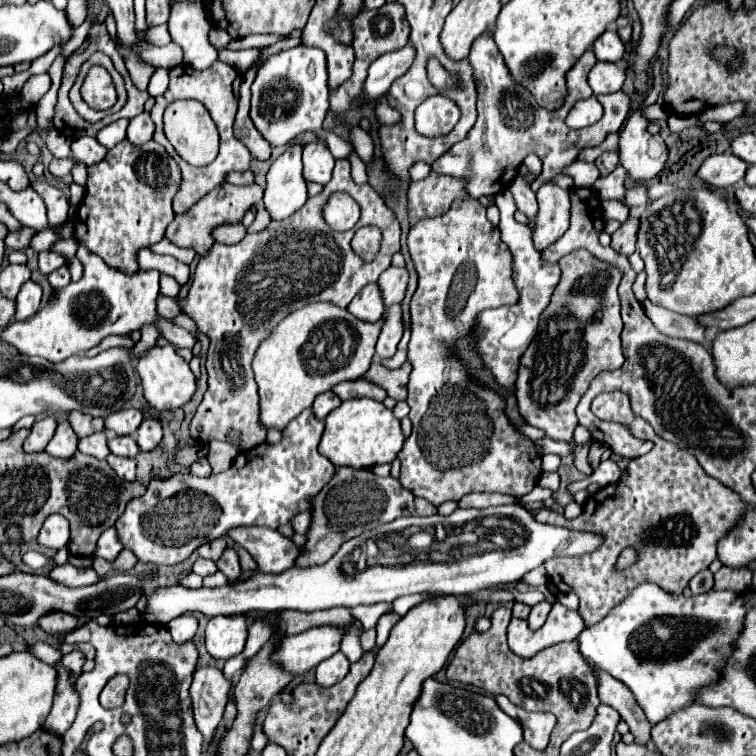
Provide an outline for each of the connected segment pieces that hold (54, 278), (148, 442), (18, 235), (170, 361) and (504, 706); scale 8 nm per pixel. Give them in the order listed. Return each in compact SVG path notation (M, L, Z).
M67 265L61 266L48 275L48 281L53 289L61 289L71 282L70 272Z
M145 418L141 422L141 426L137 428L137 434L135 434L135 440L137 440L137 446L143 450L143 452L149 452L153 450L163 438L163 430L161 430L161 424L159 420L155 418Z
M22 226L19 231L11 232L7 238L5 238L5 244L13 250L27 250L29 248L30 239L36 234L36 231Z
M171 344L167 346L155 346L151 348L139 362L137 362L137 372L141 376L141 384L145 390L145 400L159 412L163 410L177 410L183 404L187 404L195 390L195 376L189 368L189 364L175 352L175 348Z
M495 696L499 708L509 714L513 720L517 720L521 726L523 726L523 732L525 732L525 742L529 746L533 746L535 750L545 750L547 744L549 744L549 736L553 732L553 726L555 726L555 716L549 714L549 712L527 712L519 706L515 706L509 698L505 696Z

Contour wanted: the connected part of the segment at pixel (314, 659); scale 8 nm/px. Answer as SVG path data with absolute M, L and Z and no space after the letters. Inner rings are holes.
M319 626L295 636L285 636L273 654L273 660L283 664L285 670L295 676L301 676L315 668L321 660L338 652L344 635L341 628Z

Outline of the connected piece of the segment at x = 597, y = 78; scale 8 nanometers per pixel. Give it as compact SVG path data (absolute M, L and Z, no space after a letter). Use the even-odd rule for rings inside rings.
M597 62L589 72L589 86L597 96L621 90L623 82L625 82L625 68L615 62Z

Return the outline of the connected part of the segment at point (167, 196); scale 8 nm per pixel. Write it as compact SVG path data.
M129 140L119 142L113 150L107 152L107 156L87 168L87 186L85 186L85 198L79 204L77 210L77 222L73 230L73 238L89 248L93 254L103 258L103 262L123 274L137 274L139 264L137 264L137 252L141 248L149 248L155 242L159 242L165 236L167 226L175 218L171 200L173 194L179 188L181 182L181 170L177 162L165 152L165 148L157 142L147 142L143 146L135 146Z

